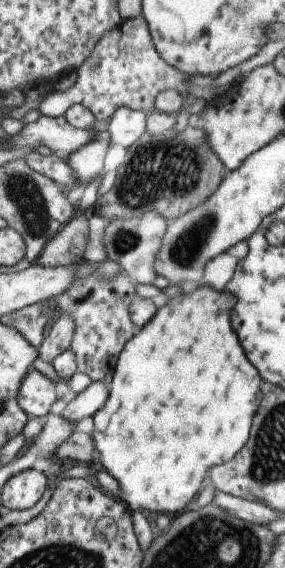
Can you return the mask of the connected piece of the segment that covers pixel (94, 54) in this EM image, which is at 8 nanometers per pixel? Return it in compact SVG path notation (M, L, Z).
M143 17L127 19L119 26L108 30L97 41L89 56L76 68L76 80L65 91L52 91L40 100L37 110L48 117L64 116L65 109L72 104L80 104L92 112L97 126L108 123L108 118L119 107L129 107L136 111L150 113L154 110L153 100L156 94L165 89L175 89L184 100L192 101L185 93L188 83L183 79L188 76L165 64L154 49L149 31Z

